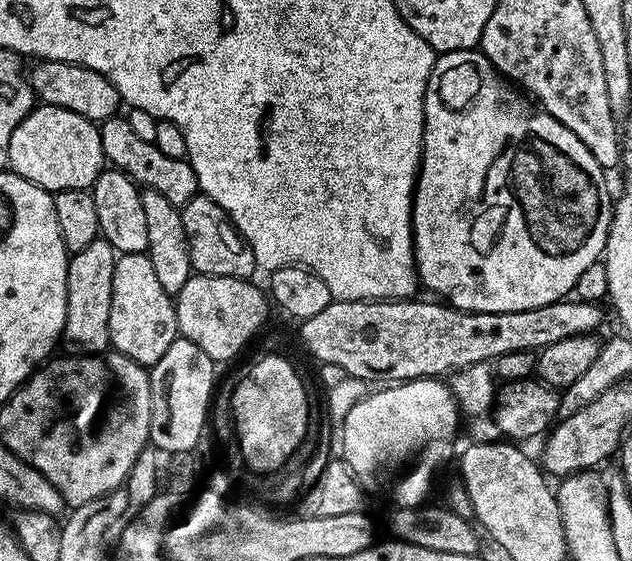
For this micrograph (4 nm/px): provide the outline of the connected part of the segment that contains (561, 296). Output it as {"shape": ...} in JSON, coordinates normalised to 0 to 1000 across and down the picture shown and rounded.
{"shape":[[[758,86],[695,96],[671,164],[671,269],[665,275],[665,310],[652,342],[652,439],[658,444],[663,506],[684,520],[679,524],[734,558],[818,558],[894,535],[910,517],[915,490],[921,490],[934,469],[951,463],[956,449],[972,371],[972,351],[962,346],[962,323],[956,316],[960,316],[959,303],[934,269],[927,269],[927,255],[921,255],[908,234],[883,219],[883,212],[843,185],[821,157],[805,150]]]}

